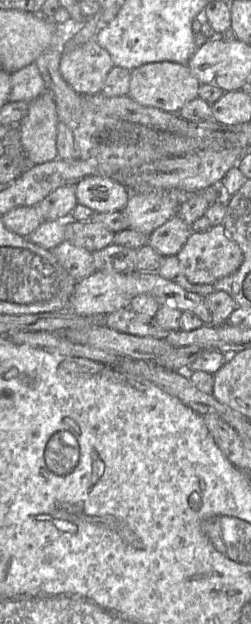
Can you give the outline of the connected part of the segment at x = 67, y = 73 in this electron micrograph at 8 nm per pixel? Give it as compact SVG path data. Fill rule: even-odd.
M93 39L62 55L60 73L75 92L93 95L102 91L113 67L110 54Z

